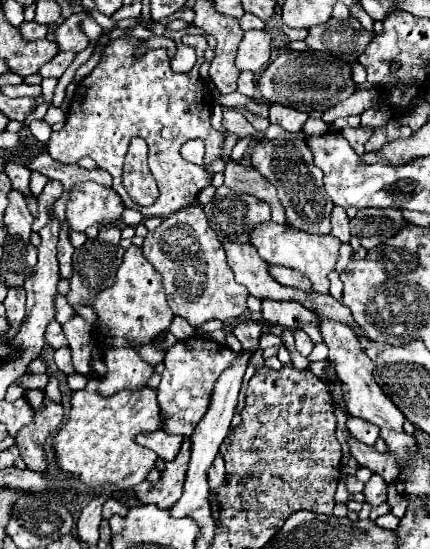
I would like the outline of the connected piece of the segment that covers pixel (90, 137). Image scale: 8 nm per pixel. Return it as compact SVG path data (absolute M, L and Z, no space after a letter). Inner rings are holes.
M183 35L181 43L187 45L187 47L193 47L197 53L195 67L189 73L171 71L169 57L167 57L165 49L149 49L145 55L135 57L135 49L139 47L137 37L111 39L111 43L103 49L103 55L101 55L101 61L97 63L97 67L83 81L77 83L75 97L73 97L73 101L69 105L65 127L59 133L51 135L49 149L47 149L49 155L59 163L77 163L81 157L89 155L97 163L99 169L105 169L113 177L113 189L121 195L125 207L137 209L137 205L133 203L133 199L129 197L129 193L123 187L122 172L127 145L129 145L131 137L133 135L143 137L147 141L147 145L149 145L149 167L151 167L151 173L157 179L157 185L159 185L159 191L161 191L155 205L139 207L139 211L145 217L161 217L163 219L167 215L173 215L175 211L179 211L179 207L189 207L191 203L195 203L197 193L203 187L209 187L213 183L213 175L207 171L207 167L211 163L215 163L217 159L221 159L221 149L223 149L223 141L225 141L225 133L211 127L213 99L211 99L211 91L207 89L207 85L199 77L199 68L205 61L203 51L207 49L207 40L201 35ZM189 139L201 139L205 143L205 161L203 161L203 165L187 163L181 157L179 147Z

